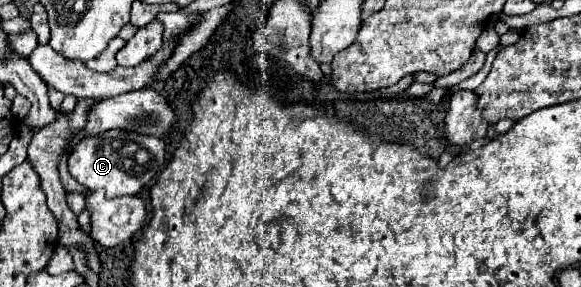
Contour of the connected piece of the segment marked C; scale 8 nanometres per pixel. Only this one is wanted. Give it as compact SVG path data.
M109 129L97 137L83 137L69 153L69 173L87 189L103 189L109 199L137 195L165 165L165 143L135 131Z

